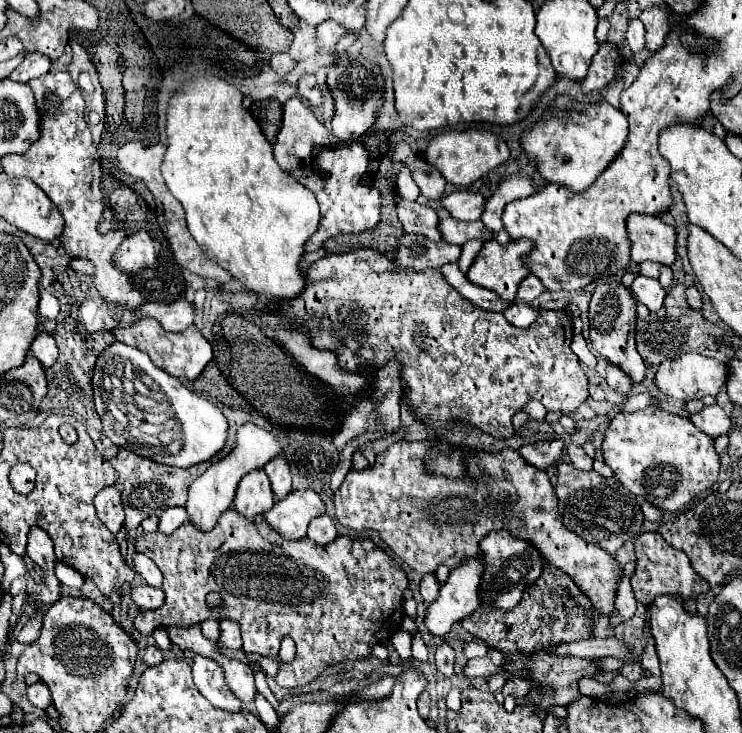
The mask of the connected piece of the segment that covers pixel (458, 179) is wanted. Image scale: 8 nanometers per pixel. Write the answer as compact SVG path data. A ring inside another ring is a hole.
M444 131L438 133L426 147L426 161L436 165L444 179L452 185L470 185L476 179L484 177L492 169L504 165L508 161L508 145L504 139L492 131Z

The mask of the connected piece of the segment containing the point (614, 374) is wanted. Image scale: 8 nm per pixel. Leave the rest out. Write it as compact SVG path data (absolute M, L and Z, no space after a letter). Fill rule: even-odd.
M608 363L608 367L606 367L606 381L608 381L610 389L614 389L616 393L622 393L622 395L626 395L632 387L632 381L628 381L628 373L624 373L618 365L612 365L612 363Z

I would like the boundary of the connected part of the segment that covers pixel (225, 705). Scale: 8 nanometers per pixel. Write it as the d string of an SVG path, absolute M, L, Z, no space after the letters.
M196 655L192 663L192 675L196 689L214 705L226 711L240 711L242 703L234 697L234 693L224 685L222 669L216 661Z

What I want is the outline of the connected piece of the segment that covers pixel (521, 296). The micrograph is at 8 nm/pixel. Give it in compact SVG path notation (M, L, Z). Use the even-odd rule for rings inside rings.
M528 275L528 277L520 283L520 287L518 287L518 301L522 301L522 303L532 303L532 301L534 301L536 297L540 297L544 291L546 291L546 289L544 289L542 281L540 281L538 277L534 277L534 275Z

